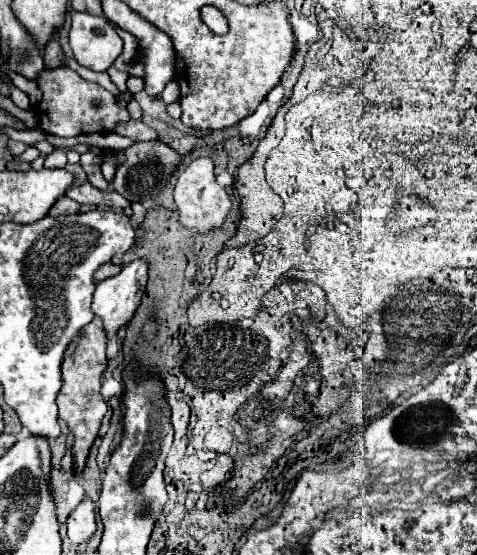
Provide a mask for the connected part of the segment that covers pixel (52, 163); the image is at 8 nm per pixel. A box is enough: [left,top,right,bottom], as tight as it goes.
[44,149,67,169]

